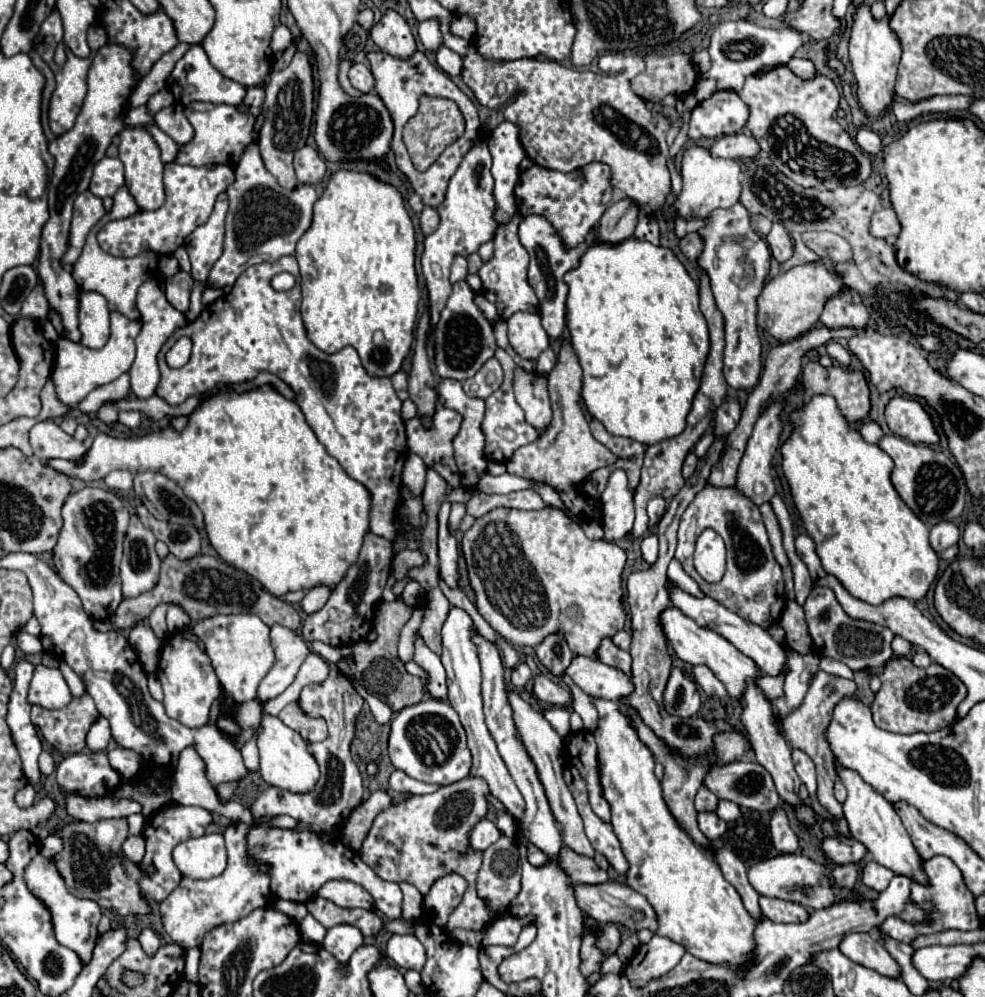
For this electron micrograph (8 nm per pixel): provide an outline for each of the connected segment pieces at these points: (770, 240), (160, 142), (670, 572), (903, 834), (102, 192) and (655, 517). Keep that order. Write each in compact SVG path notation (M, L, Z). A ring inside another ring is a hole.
M775 223L771 225L771 231L767 233L765 237L767 245L771 247L771 253L773 257L781 263L781 261L787 261L791 255L793 255L793 241L789 237L789 233L785 231L785 227L781 223Z
M149 125L147 131L151 133L153 141L157 143L159 151L161 151L161 159L163 159L163 163L171 163L171 161L175 159L177 151L179 151L179 145L177 145L167 133L163 133L163 131L161 131L159 127L155 127L155 125Z
M673 559L669 563L669 569L667 569L667 577L677 585L677 587L683 587L683 591L691 593L691 595L703 595L697 587L697 583L683 571L683 567L679 567L679 561Z
M837 767L837 775L841 777L843 785L847 787L847 799L843 803L843 811L845 811L845 819L849 823L849 831L851 831L851 837L861 841L867 849L869 849L869 855L873 861L881 863L883 867L891 869L893 873L897 875L911 875L913 881L919 881L919 883L925 883L927 881L927 875L923 871L923 861L921 857L917 855L899 815L895 813L893 805L889 801L883 799L883 795L879 795L869 783L865 783L857 771L853 769L847 769L847 767Z
M105 157L95 165L89 191L103 199L103 197L113 197L117 193L117 189L123 185L125 185L123 163L119 159Z
M655 497L655 499L649 501L649 507L647 507L647 513L649 513L649 531L655 531L655 527L661 521L661 517L665 515L665 507L667 507L667 501L663 497Z

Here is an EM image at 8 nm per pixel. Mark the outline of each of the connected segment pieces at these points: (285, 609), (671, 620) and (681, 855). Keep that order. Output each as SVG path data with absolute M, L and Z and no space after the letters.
M169 553L161 563L159 583L151 591L147 591L139 597L133 597L133 599L123 599L119 603L115 615L111 617L113 629L125 631L125 629L135 627L143 619L147 619L149 613L163 601L181 605L193 623L219 615L219 613L255 613L269 627L275 623L283 625L291 631L297 631L301 627L301 617L295 611L295 607L289 605L287 601L271 595L269 591L265 591L263 585L257 579L253 579L251 575L247 575L245 571L239 571L233 565L229 565L217 557L211 557L211 555L195 555L187 561L179 561L175 555Z
M669 607L667 611L661 613L661 623L665 629L665 635L669 639L669 643L673 645L675 653L679 659L683 659L689 665L707 665L715 677L725 685L725 689L729 691L729 697L735 701L743 701L743 693L747 689L747 681L753 679L755 685L763 691L763 695L773 703L775 699L783 697L783 681L785 675L765 675L757 663L753 659L749 659L747 655L743 655L739 649L735 649L727 639L723 639L719 633L715 631L707 631L705 627L699 627L693 619L687 619L687 615L683 615L681 611L675 611L673 607Z
M595 699L593 705L599 711L599 727L593 735L599 747L603 795L611 805L615 835L631 863L627 885L643 893L655 907L659 919L657 935L683 945L687 953L701 961L715 965L727 963L729 969L743 977L743 971L755 963L753 931L757 921L743 907L735 887L723 879L719 867L699 851L699 845L667 809L661 783L653 773L655 757L639 741L637 731L619 711L619 703Z

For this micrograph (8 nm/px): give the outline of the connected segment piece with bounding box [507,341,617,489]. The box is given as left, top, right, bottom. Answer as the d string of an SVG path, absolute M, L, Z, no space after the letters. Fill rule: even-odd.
M565 341L559 351L557 365L553 367L551 375L547 375L549 385L549 397L553 407L553 421L547 431L541 433L541 437L529 445L523 445L515 451L515 455L507 461L507 471L525 479L537 479L547 485L553 485L557 489L573 489L577 483L581 483L591 471L599 467L613 465L617 455L613 455L603 443L599 443L591 431L589 423L581 409L581 367L579 359L573 353L571 345Z

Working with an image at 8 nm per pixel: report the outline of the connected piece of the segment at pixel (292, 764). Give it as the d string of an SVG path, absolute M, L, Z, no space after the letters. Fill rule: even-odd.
M263 715L261 717L261 729L257 735L257 747L259 747L259 771L263 779L269 785L283 787L287 791L311 791L319 779L319 767L315 763L315 757L309 755L307 743L301 739L301 735L287 727L279 717Z

